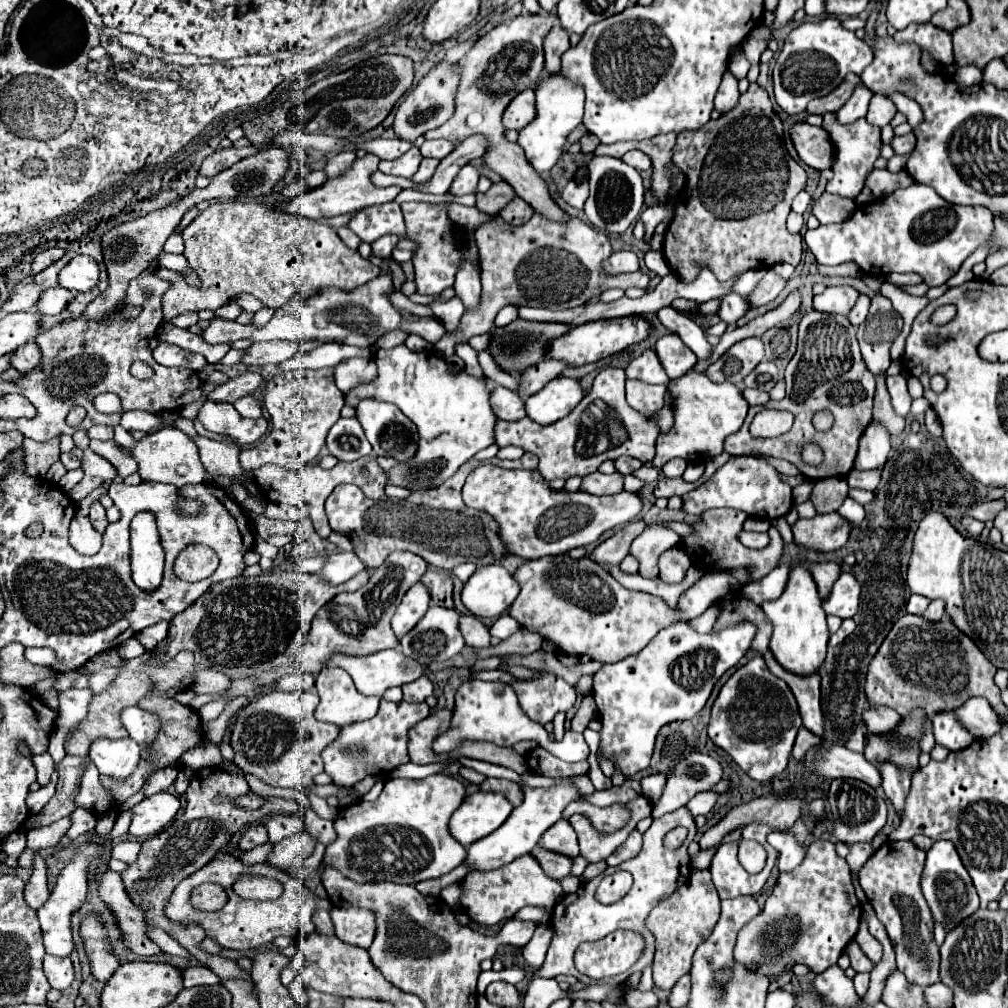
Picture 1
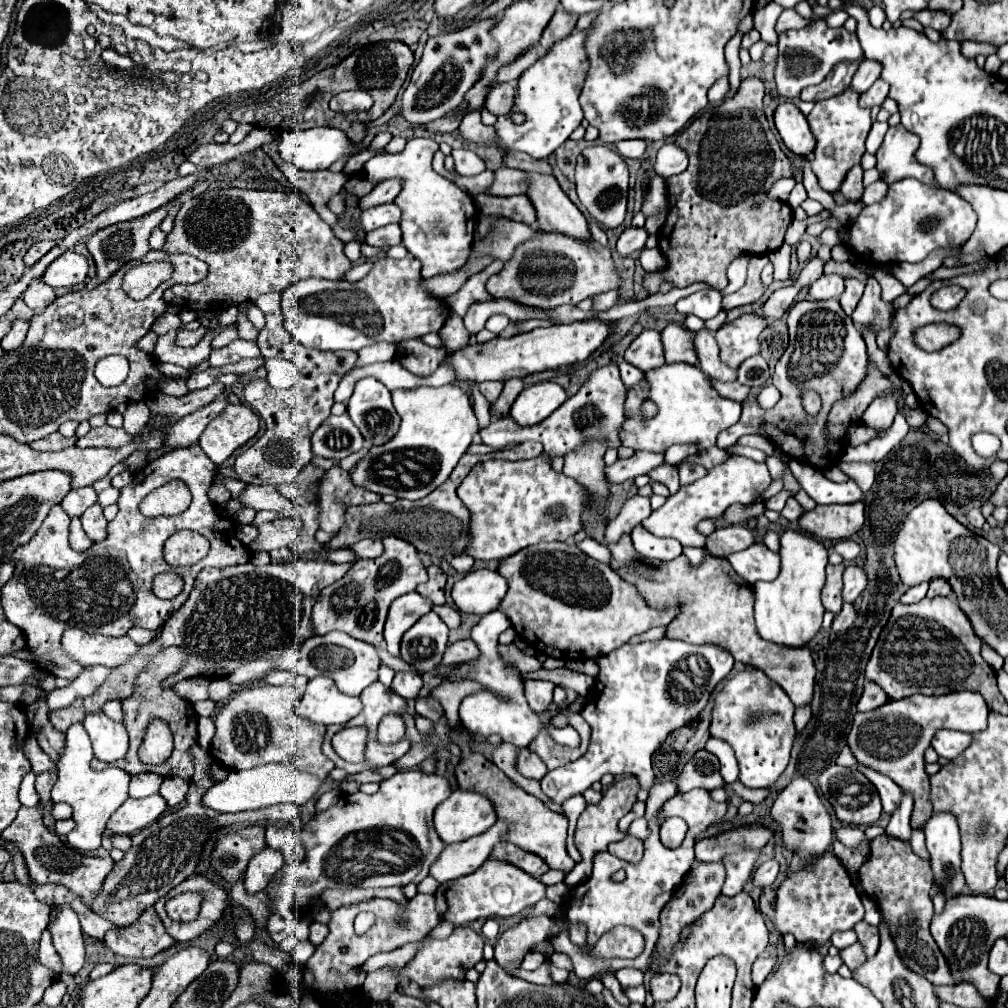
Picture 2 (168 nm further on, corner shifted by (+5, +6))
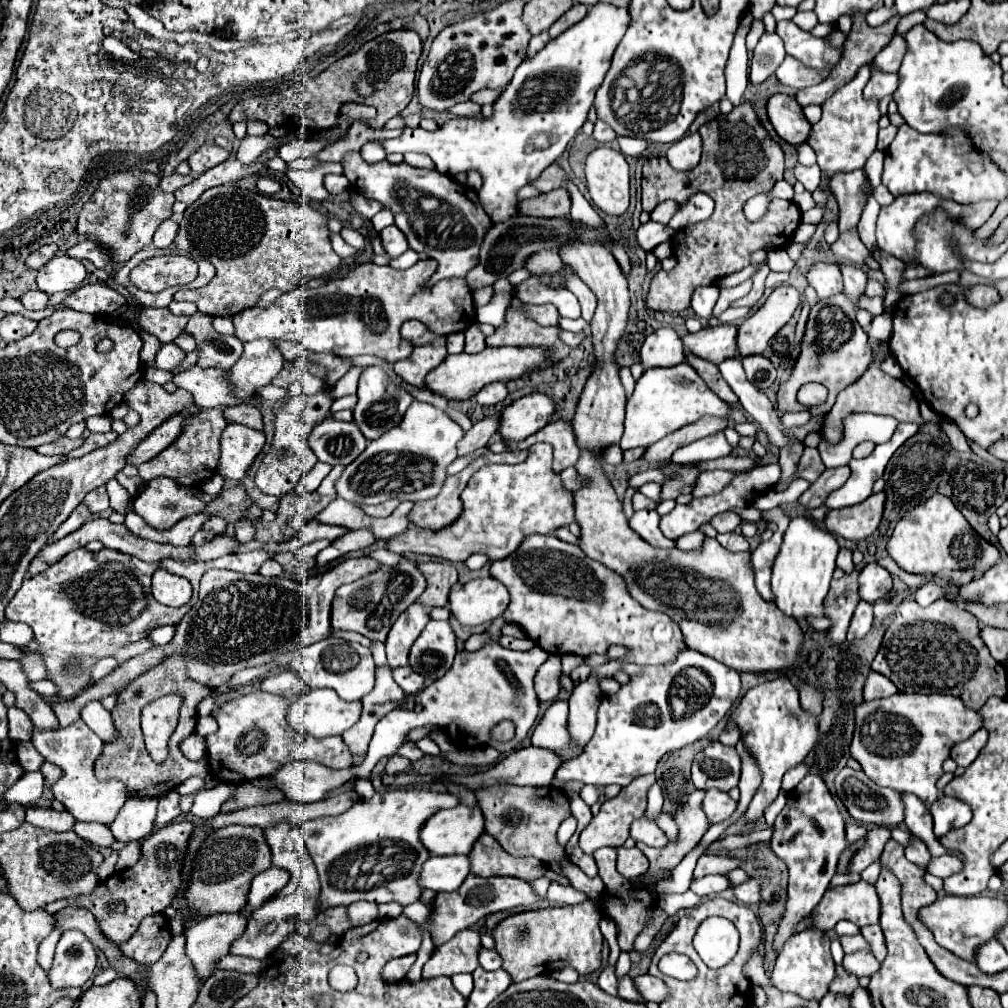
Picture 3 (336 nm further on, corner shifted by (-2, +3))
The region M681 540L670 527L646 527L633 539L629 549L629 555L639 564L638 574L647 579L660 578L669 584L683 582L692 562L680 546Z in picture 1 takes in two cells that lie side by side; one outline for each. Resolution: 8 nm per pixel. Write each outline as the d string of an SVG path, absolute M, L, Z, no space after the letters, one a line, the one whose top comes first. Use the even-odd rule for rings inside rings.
M660 525L646 527L646 530L633 539L629 549L629 555L636 558L639 564L638 574L647 579L658 578L658 558L665 550L680 545L681 540L682 537L670 527Z
M673 546L658 558L658 578L669 584L681 583L691 565L689 555L683 551L683 547Z

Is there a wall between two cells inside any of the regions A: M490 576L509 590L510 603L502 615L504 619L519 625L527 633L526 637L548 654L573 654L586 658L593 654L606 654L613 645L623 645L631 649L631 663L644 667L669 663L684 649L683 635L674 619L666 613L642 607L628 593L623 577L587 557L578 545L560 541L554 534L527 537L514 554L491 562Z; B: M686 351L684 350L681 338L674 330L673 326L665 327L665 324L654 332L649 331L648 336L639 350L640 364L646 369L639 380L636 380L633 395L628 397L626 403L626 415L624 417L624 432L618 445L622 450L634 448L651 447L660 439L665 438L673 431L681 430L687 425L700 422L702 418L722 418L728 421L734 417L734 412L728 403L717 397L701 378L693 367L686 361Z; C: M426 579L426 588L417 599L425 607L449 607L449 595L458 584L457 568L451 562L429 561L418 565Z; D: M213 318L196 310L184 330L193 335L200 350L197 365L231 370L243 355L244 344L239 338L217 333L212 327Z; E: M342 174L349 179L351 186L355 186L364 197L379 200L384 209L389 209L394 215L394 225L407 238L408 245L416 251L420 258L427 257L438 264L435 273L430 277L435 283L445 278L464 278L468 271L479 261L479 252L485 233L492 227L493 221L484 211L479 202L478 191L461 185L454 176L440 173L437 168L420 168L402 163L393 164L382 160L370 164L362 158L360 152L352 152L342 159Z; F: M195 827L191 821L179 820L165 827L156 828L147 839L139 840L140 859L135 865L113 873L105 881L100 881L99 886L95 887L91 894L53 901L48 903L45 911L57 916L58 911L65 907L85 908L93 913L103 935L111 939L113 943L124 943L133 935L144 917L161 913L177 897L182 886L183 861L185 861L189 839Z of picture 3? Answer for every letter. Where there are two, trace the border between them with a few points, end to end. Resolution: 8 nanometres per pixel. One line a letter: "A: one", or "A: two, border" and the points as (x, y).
A: one
B: two, border (685, 361), (683, 360), (668, 367), (649, 367), (646, 370)
C: one
D: one
E: one
F: one

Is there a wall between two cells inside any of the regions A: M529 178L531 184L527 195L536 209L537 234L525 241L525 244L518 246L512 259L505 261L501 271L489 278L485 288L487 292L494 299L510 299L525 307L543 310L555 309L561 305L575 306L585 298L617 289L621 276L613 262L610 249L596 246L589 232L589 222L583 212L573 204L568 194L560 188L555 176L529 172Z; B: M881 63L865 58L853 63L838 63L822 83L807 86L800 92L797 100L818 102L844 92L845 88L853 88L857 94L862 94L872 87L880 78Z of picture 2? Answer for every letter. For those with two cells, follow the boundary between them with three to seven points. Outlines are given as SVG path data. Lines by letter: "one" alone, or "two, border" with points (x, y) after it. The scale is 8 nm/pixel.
A: two, border (537, 230), (542, 232), (558, 232), (595, 245)
B: two, border (863, 58), (852, 76), (849, 83), (850, 86)

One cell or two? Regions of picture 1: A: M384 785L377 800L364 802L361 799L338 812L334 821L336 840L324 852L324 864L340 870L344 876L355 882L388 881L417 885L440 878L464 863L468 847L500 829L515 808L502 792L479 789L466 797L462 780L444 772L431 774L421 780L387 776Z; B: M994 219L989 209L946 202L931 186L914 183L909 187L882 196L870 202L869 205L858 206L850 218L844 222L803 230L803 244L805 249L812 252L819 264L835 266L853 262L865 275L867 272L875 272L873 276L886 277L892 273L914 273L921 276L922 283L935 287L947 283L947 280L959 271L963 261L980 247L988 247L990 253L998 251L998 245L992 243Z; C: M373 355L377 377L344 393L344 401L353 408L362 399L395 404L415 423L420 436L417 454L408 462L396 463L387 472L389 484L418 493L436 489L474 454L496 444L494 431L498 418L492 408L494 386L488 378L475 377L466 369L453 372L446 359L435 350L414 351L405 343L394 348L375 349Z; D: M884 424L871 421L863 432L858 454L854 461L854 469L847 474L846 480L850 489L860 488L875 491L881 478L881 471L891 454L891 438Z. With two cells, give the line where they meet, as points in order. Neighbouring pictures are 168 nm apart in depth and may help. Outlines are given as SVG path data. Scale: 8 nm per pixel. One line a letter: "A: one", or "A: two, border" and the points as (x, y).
A: two, border (466, 797), (450, 816), (448, 830), (458, 842), (467, 847)
B: one
C: one
D: two, border (853, 469), (877, 469), (880, 472)

